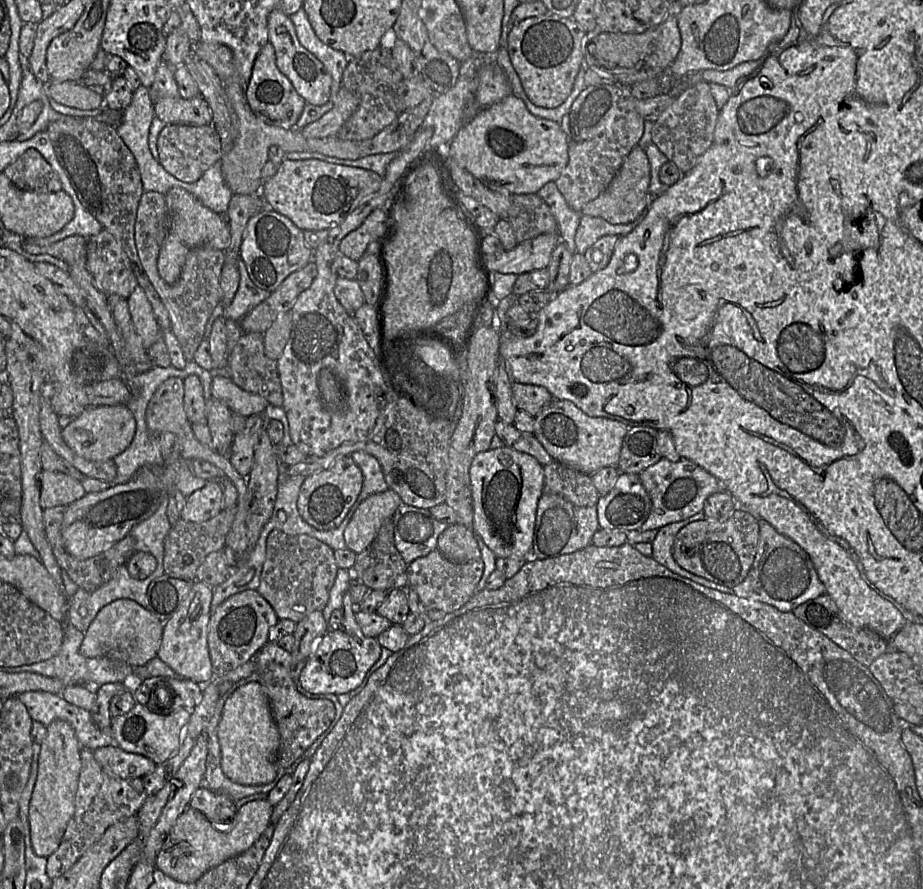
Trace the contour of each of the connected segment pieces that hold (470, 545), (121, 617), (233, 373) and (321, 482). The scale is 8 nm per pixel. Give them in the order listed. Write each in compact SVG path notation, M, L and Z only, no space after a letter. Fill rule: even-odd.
M462 524L449 525L438 537L437 549L453 563L467 563L481 559L474 531Z
M119 599L104 606L84 631L79 653L87 658L109 657L138 667L157 657L161 646L164 622L131 599Z
M243 333L228 354L227 366L221 370L211 371L218 375L228 376L235 385L247 392L263 396L272 406L282 406L282 388L277 361L265 355L261 333Z
M340 457L328 469L306 476L297 500L299 513L319 530L338 528L356 502L362 484L362 471L352 457Z

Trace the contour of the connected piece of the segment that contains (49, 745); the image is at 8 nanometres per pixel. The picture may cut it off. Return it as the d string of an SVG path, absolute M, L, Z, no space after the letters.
M54 720L47 726L47 736L40 743L38 775L29 804L30 842L34 853L48 857L59 847L67 825L75 812L75 797L81 771L80 745L72 726Z

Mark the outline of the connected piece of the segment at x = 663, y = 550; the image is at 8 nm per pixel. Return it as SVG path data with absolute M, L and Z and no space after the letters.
M702 512L697 513L685 520L667 524L658 529L657 535L652 542L652 558L672 572L689 578L690 580L709 588L732 594L730 588L697 576L680 567L672 556L672 547L679 530L692 521L707 519Z

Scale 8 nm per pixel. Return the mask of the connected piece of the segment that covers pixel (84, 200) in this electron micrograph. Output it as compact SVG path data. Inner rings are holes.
M67 117L63 118L63 120L50 123L44 131L48 135L48 140L52 148L53 160L51 166L58 174L62 174L63 172L66 175L79 201L100 222L103 228L107 229L120 243L129 258L133 272L137 278L138 286L145 291L157 322L163 331L165 328L170 328L169 313L141 266L135 243L137 210L141 196L145 191L136 160L130 149L117 134L116 127L93 117Z

